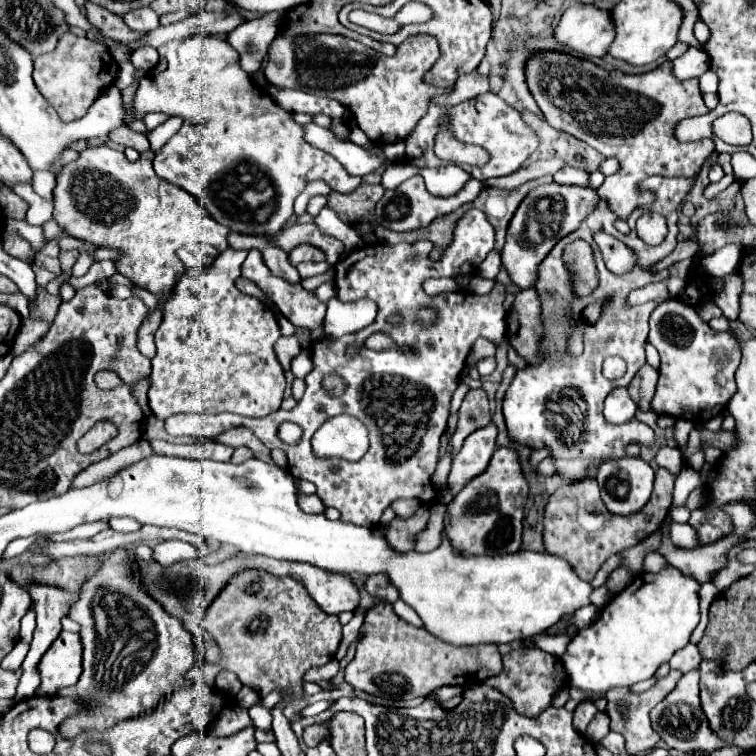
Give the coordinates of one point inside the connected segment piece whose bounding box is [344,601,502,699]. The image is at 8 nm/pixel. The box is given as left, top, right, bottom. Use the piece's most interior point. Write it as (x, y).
(394, 659)

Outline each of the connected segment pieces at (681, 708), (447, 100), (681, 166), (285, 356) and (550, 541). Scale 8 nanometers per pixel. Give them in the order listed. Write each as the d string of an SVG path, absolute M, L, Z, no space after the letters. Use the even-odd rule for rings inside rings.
M692 669L688 671L676 685L676 689L664 699L660 701L652 713L650 713L650 719L654 721L654 731L662 737L662 741L670 747L670 749L676 749L680 753L692 753L696 749L708 749L708 751L716 751L716 749L724 749L728 743L724 739L720 739L712 729L710 729L710 723L702 711L702 705L700 705L700 687L698 687L698 681L700 681L700 671L698 669Z
M474 73L470 75L462 75L456 85L454 85L454 91L448 95L436 95L430 99L432 103L436 103L438 107L444 107L444 109L450 109L466 99L472 99L480 93L486 93L488 91L488 77L478 77Z
M540 51L532 53L526 61L524 75L534 101L554 129L566 131L592 145L604 157L620 161L620 171L606 177L598 195L608 199L617 215L614 226L622 234L629 233L625 221L632 209L636 209L638 204L639 207L649 207L654 201L653 193L638 190L642 179L650 175L694 177L714 151L712 139L680 143L674 137L674 129L682 119L694 117L696 113L706 115L708 107L702 101L696 79L678 81L672 75L672 61L664 61L642 75L626 75L616 69L606 71L568 53Z
M280 337L276 341L276 355L278 355L278 361L284 369L290 369L290 363L292 363L292 357L296 357L298 353L302 351L298 339L292 339L292 337Z
M664 468L655 472L654 493L650 501L632 515L614 515L610 513L602 499L598 483L592 477L586 477L584 481L570 481L558 487L546 505L546 517L544 517L544 543L546 551L558 557L564 557L570 565L574 565L576 573L592 581L596 571L604 565L604 561L620 553L622 549L630 549L636 543L644 541L652 533L656 533L662 525L662 521L668 515L668 509L672 505L672 487L674 487L674 475Z

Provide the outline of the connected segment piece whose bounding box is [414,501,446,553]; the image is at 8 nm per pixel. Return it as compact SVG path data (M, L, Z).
M434 503L430 507L430 519L424 531L420 531L416 535L416 545L414 551L424 553L424 551L432 551L440 545L440 533L442 533L442 525L444 525L444 515L446 515L446 505L444 503Z

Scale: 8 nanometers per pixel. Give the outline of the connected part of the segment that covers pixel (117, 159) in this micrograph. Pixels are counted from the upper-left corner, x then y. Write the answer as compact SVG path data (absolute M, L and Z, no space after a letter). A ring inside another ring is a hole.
M90 147L80 153L80 157L64 167L64 173L56 177L56 189L54 189L54 219L56 223L66 229L68 235L82 239L92 245L102 245L102 247L116 247L122 249L124 255L116 261L118 273L128 277L134 285L146 287L158 297L158 307L156 311L149 314L147 320L141 325L137 334L137 346L142 354L152 359L156 354L154 335L162 321L162 307L166 301L164 291L172 289L176 281L184 273L184 265L176 257L176 249L186 245L188 239L208 239L216 241L216 249L224 251L228 247L226 235L228 227L216 223L204 209L202 205L188 195L182 189L176 189L176 185L168 185L166 181L160 181L154 175L152 161L148 159L138 159L138 161L128 161L124 153L114 151L110 147Z

